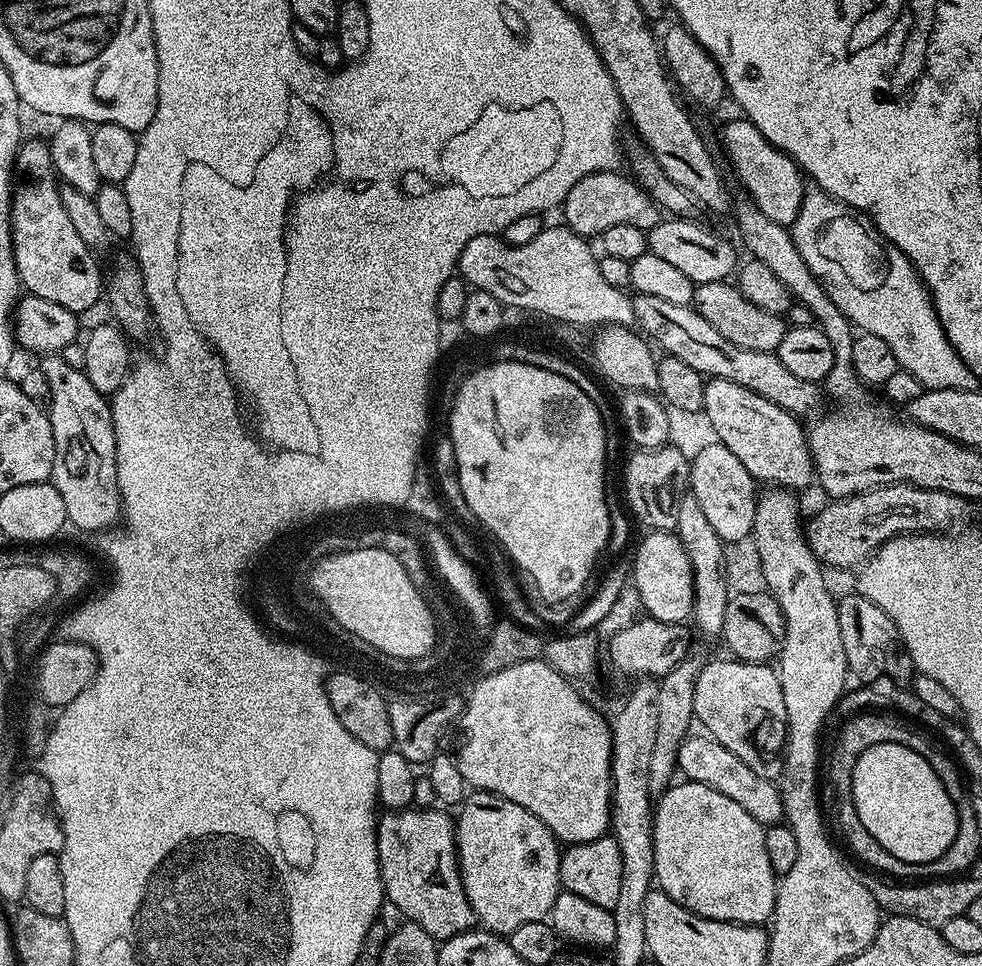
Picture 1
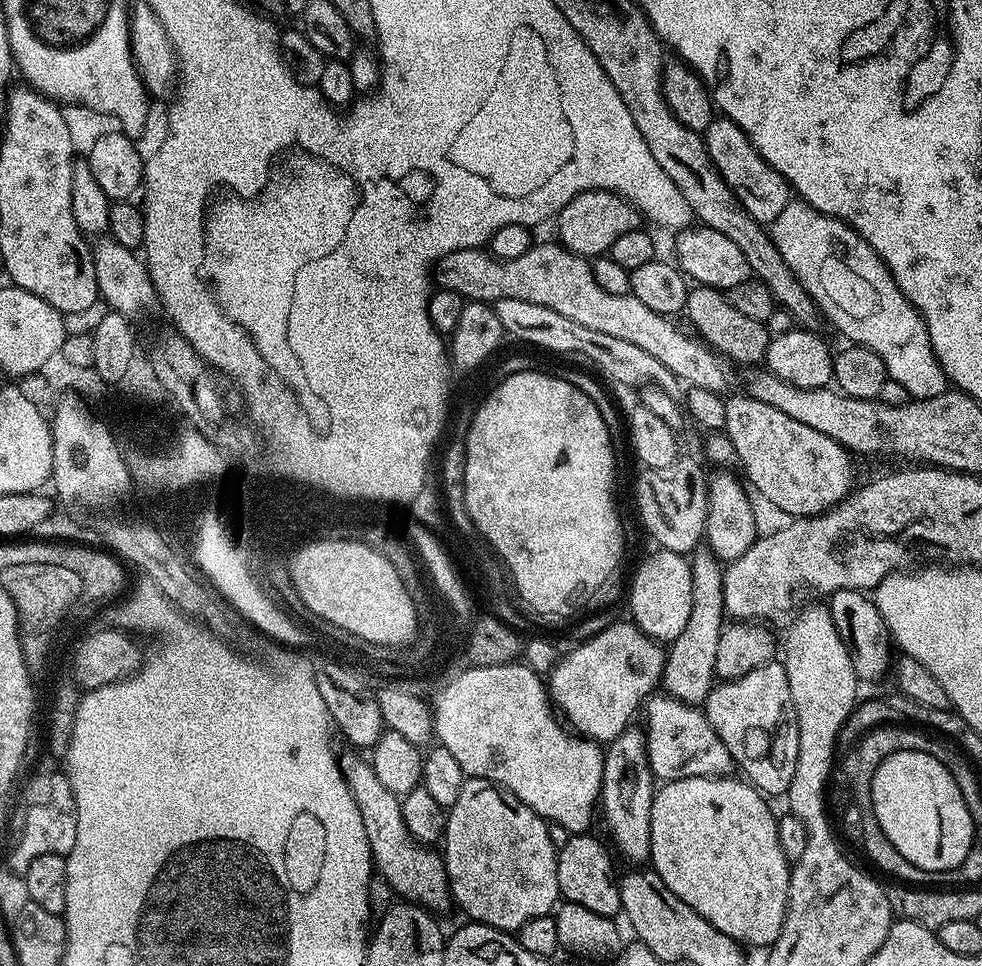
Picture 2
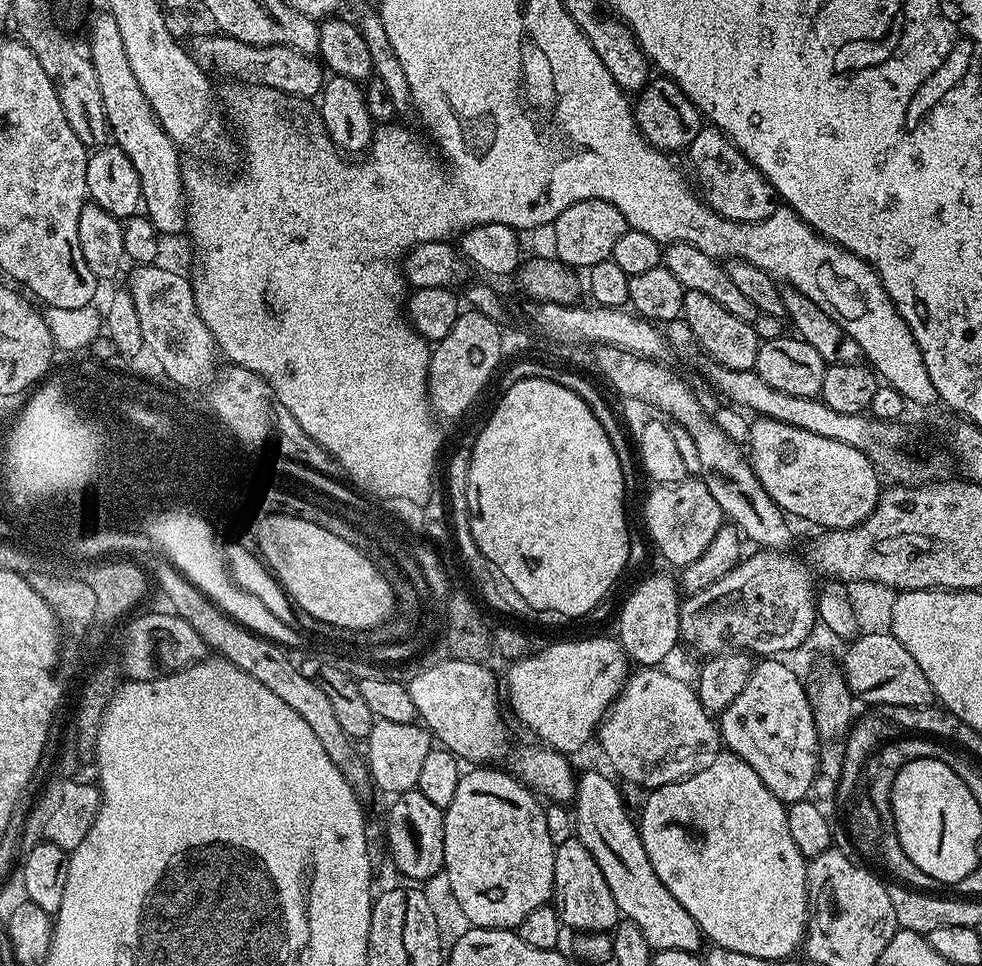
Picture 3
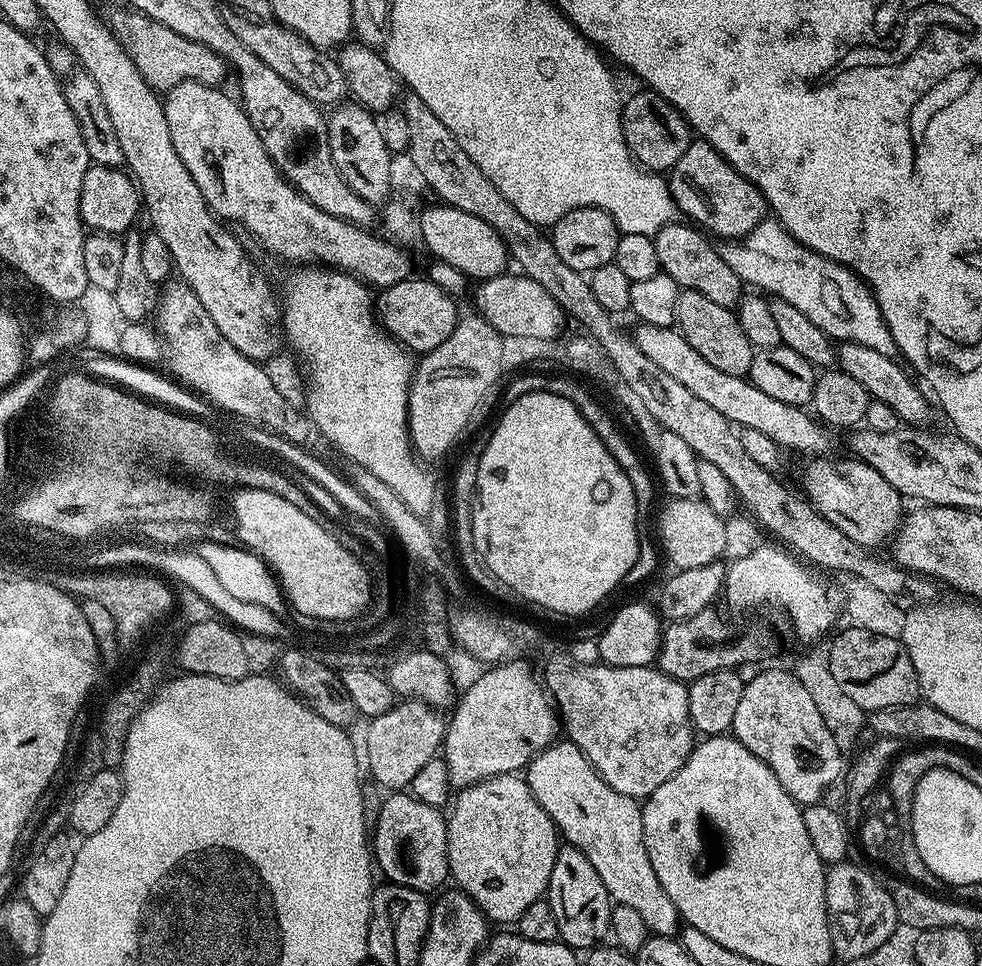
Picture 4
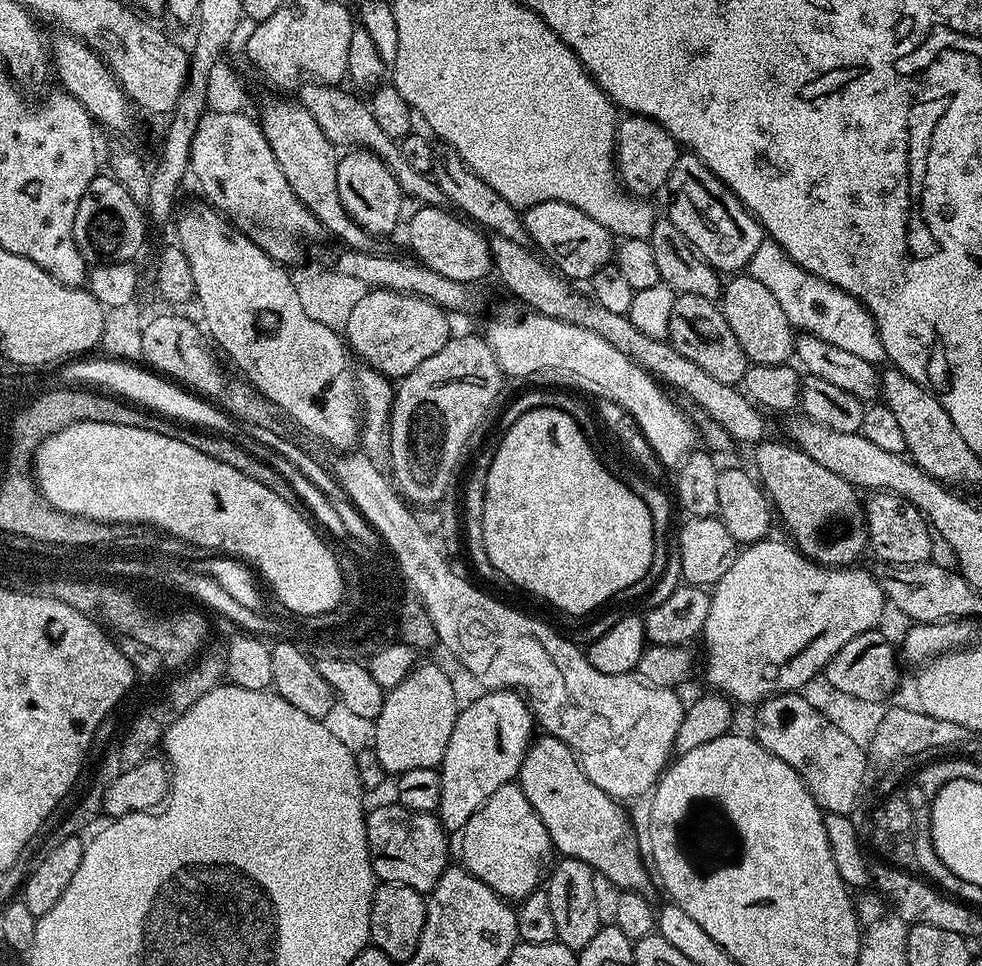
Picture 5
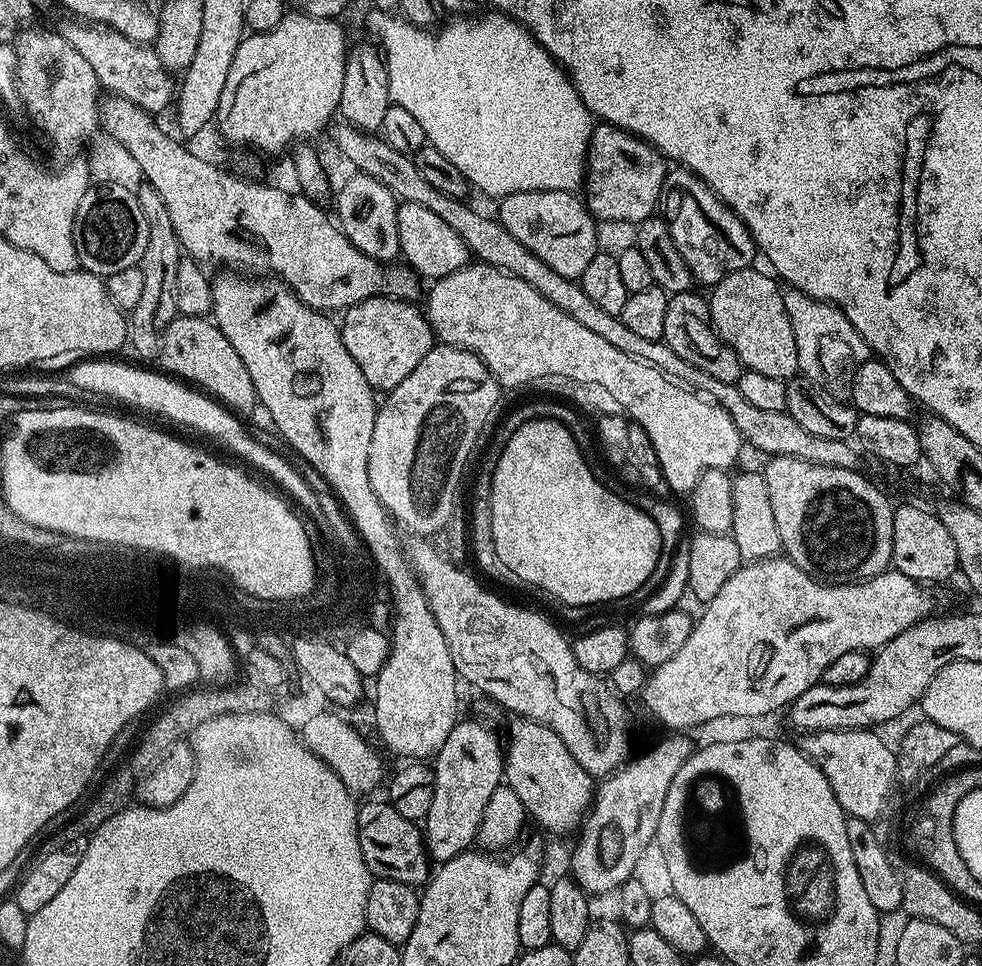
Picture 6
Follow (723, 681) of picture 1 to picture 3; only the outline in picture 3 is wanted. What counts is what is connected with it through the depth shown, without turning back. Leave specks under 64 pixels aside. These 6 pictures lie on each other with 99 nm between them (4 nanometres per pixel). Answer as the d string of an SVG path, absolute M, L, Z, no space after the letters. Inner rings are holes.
M780 658L761 659L738 698L726 706L718 718L723 747L742 758L742 762L766 782L766 790L785 806L809 795L816 780L816 767L820 764L810 692L806 684L804 688L804 683Z

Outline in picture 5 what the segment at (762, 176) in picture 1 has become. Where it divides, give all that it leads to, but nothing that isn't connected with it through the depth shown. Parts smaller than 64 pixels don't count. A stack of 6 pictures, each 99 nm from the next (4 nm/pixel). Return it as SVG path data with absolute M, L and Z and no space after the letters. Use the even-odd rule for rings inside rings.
M681 153L666 185L666 219L682 230L694 251L721 274L736 274L747 269L750 258L766 239L764 227L747 206L694 154Z

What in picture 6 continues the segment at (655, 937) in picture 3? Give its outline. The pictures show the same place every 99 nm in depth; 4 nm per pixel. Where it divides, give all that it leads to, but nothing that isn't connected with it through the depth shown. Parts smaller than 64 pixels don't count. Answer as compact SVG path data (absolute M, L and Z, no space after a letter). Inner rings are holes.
M516 718L513 721L508 728L504 748L504 780L507 787L522 798L525 813L531 819L533 816L546 831L556 836L575 833L592 807L594 777L574 762L574 754L566 750L566 742L562 742L554 730L533 720Z

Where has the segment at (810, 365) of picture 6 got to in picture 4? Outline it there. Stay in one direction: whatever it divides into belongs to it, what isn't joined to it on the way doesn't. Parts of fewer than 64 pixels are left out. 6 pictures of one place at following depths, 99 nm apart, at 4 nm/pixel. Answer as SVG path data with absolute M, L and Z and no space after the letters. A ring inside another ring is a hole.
M765 218L750 234L721 243L718 251L722 262L738 274L744 285L753 284L756 287L753 289L769 297L790 302L833 341L853 340L870 346L870 350L878 350L878 354L897 355L892 331L886 326L876 295L868 285L846 266L799 244L779 220Z

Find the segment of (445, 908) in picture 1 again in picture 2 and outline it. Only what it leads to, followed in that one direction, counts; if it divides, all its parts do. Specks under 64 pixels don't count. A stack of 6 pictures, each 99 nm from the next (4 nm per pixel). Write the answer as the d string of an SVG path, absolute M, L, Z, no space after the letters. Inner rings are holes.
M347 751L339 753L340 772L354 798L354 806L358 806L358 814L362 814L362 827L370 842L375 871L379 875L381 872L385 882L405 901L423 905L428 910L446 907L450 904L450 889L443 855L435 847L413 838L402 818L401 797L378 782L378 774L374 774L371 763L365 757L363 760L359 751Z

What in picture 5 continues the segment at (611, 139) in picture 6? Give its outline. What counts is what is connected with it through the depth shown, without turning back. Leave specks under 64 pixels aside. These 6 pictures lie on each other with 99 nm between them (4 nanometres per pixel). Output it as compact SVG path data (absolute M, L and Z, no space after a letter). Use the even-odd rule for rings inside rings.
M628 114L616 126L616 175L623 187L638 198L651 197L667 185L675 162L681 156L681 145L658 122L648 116Z

